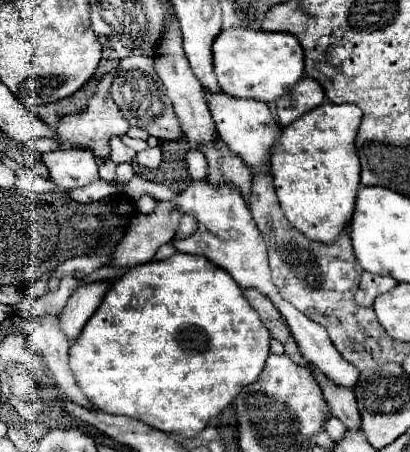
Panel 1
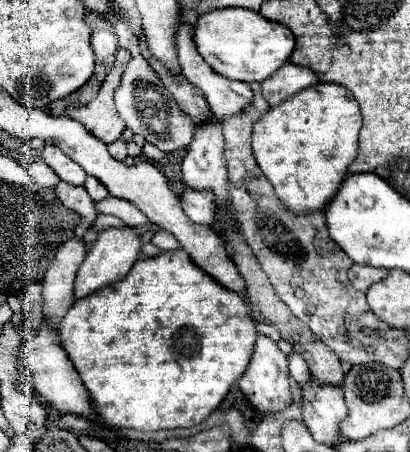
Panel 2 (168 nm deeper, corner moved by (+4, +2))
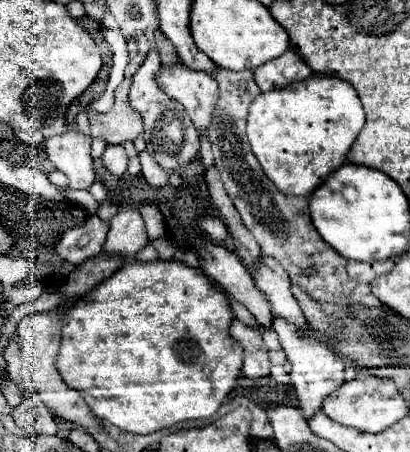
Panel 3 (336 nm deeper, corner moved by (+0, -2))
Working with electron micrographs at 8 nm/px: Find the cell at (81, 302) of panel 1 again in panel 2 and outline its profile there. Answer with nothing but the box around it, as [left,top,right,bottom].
[74,225,142,299]

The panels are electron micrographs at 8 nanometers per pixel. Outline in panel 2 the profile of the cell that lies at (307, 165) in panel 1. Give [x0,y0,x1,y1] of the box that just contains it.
[252,83,362,213]

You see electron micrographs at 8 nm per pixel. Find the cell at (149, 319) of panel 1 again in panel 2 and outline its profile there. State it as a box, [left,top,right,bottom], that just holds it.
[60,249,256,431]

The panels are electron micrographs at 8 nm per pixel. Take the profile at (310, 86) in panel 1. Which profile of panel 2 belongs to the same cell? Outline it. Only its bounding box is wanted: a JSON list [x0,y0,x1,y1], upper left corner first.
[262,63,318,105]

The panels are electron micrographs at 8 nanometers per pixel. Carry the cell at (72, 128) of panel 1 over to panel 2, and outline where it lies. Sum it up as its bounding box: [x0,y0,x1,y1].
[66,71,126,143]

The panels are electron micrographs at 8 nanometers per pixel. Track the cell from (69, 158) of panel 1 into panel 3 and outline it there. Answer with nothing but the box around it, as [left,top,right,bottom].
[46,129,96,189]

